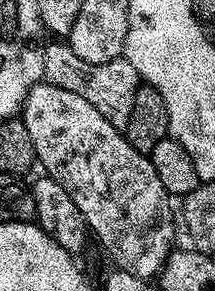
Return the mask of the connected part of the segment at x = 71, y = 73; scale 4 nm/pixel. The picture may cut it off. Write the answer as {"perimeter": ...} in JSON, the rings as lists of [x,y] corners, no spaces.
{"perimeter":[[[51,42],[45,44],[44,79],[63,90],[79,94],[79,98],[87,98],[87,102],[91,102],[91,106],[95,106],[95,110],[99,110],[99,114],[103,114],[103,118],[111,122],[111,126],[123,130],[127,126],[127,118],[131,118],[131,106],[135,106],[135,94],[143,83],[135,66],[131,66],[131,62],[124,58],[102,64],[83,62],[83,58],[79,58],[79,54],[75,54],[75,50],[71,50],[68,43],[53,43],[57,44]]]}

